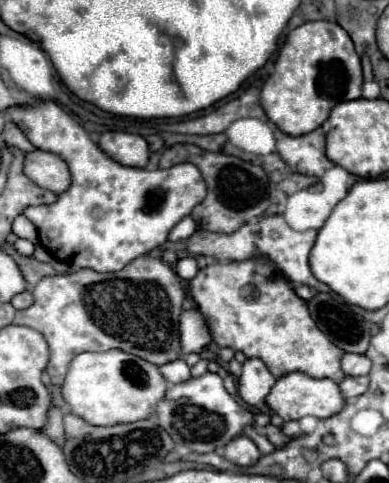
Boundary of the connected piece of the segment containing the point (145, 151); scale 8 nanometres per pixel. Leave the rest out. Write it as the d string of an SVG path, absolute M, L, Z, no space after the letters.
M106 131L100 137L100 149L126 167L146 167L150 149L144 137L124 131Z

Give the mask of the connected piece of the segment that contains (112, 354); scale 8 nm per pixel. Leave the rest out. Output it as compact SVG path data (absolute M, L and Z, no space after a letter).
M110 349L104 353L80 353L78 357L74 357L62 383L62 397L70 405L70 411L74 415L86 419L92 425L120 425L150 417L156 403L164 397L166 387L168 383L160 375L156 365L150 365L148 361L142 361L140 357L134 357L130 353L122 353L120 349Z

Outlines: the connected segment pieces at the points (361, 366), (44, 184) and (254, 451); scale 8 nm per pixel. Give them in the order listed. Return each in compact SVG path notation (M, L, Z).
M346 353L342 357L342 371L346 375L368 375L368 371L370 371L370 359L366 355Z
M34 149L24 157L24 173L42 189L62 193L70 187L70 171L66 163L50 151Z
M238 435L224 447L224 457L228 461L240 465L240 467L248 467L248 465L258 461L260 451L258 451L258 447L254 445L254 441L250 437Z

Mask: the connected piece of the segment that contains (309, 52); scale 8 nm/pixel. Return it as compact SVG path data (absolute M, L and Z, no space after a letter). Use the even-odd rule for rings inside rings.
M308 21L286 35L274 63L274 73L262 87L260 105L282 133L298 137L320 127L334 105L358 99L360 91L362 65L350 35L338 23Z

